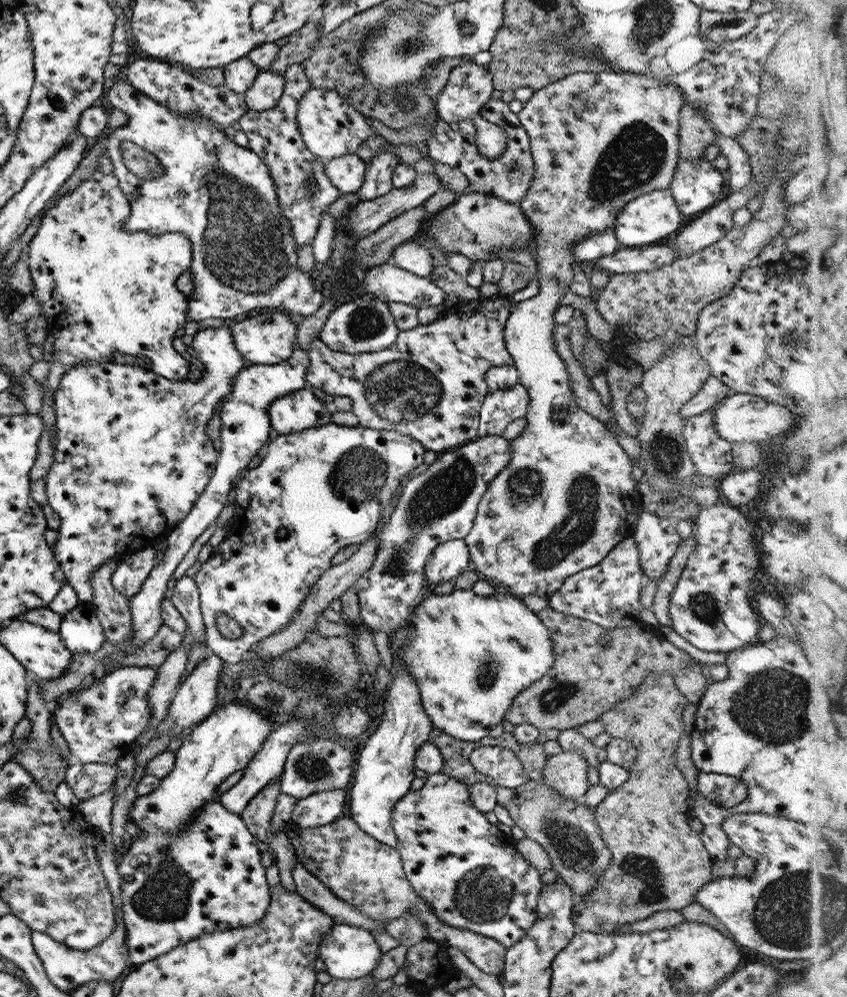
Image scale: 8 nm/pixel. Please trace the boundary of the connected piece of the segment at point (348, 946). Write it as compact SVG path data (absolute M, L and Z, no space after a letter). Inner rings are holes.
M333 925L318 944L318 958L331 978L345 981L367 976L377 966L382 952L369 931L349 925Z

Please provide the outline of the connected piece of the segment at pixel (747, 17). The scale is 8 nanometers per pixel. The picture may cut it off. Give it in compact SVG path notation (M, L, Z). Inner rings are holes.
M701 10L699 15L699 38L723 44L745 36L757 22L758 16L749 10L743 12L715 12Z

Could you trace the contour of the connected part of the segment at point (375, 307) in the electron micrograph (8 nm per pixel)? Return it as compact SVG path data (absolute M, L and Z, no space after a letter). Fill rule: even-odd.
M363 296L354 301L340 301L328 314L318 337L327 348L335 352L361 354L387 348L396 339L398 332L386 303Z

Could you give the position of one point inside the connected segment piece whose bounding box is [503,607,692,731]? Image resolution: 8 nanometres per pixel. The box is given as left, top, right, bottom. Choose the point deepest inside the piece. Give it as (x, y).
(586, 679)

